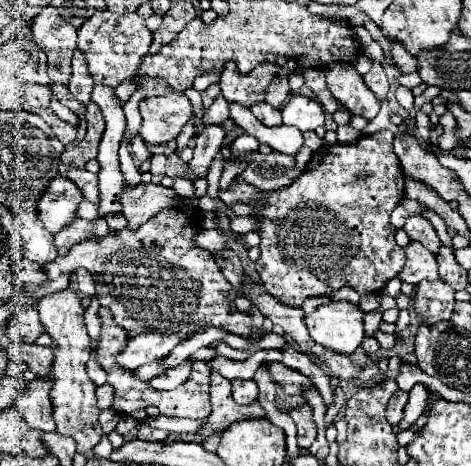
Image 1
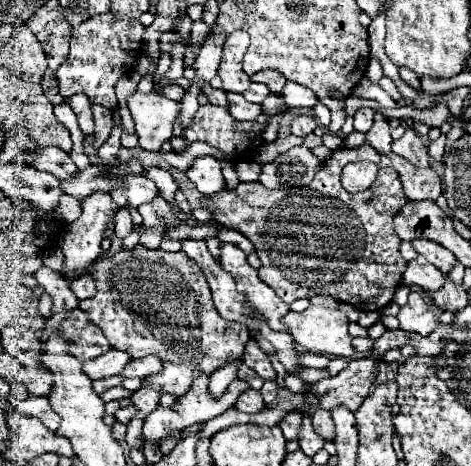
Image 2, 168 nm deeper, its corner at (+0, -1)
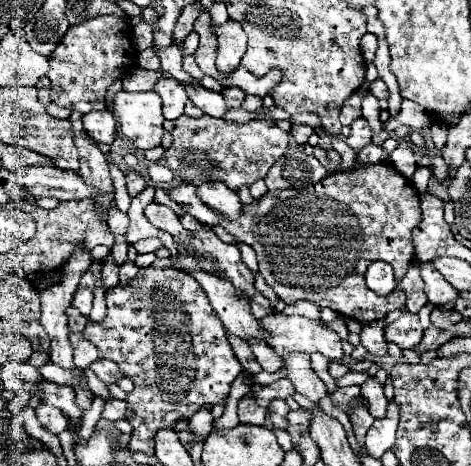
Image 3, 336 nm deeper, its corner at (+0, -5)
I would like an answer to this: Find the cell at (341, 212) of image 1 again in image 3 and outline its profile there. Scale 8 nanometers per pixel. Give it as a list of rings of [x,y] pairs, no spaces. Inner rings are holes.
[[[370,164],[370,166],[358,166],[358,168],[348,170],[348,172],[330,174],[330,176],[326,176],[326,180],[322,180],[322,182],[318,182],[318,184],[314,184],[314,186],[308,186],[303,192],[302,190],[295,191],[296,193],[293,193],[295,195],[290,196],[290,191],[291,190],[278,190],[278,192],[266,192],[264,198],[254,200],[250,206],[244,206],[244,208],[242,208],[242,216],[238,216],[238,220],[234,220],[234,222],[230,222],[230,224],[222,224],[222,220],[218,220],[218,216],[214,216],[214,212],[210,212],[210,208],[206,208],[206,204],[202,204],[202,200],[198,200],[196,188],[194,188],[192,184],[182,182],[180,186],[170,188],[170,190],[168,190],[168,196],[170,196],[172,202],[180,204],[182,210],[188,212],[188,214],[190,214],[192,218],[196,218],[198,222],[208,224],[208,226],[222,226],[222,228],[226,228],[234,238],[238,238],[242,244],[248,244],[250,248],[254,248],[254,252],[258,254],[258,264],[260,264],[260,274],[262,274],[262,278],[266,280],[268,286],[274,288],[274,292],[278,294],[278,298],[284,300],[286,304],[294,304],[294,302],[298,302],[298,300],[308,300],[308,302],[314,302],[316,306],[328,306],[328,308],[332,308],[334,312],[338,312],[338,314],[342,314],[342,316],[346,316],[346,318],[354,318],[354,320],[358,320],[358,322],[384,320],[390,312],[404,308],[406,296],[404,296],[402,290],[394,290],[394,292],[388,294],[388,296],[380,296],[380,294],[372,292],[372,290],[366,286],[366,282],[364,282],[364,272],[366,272],[366,268],[368,268],[374,260],[384,260],[384,262],[388,262],[388,264],[394,268],[396,280],[402,280],[404,274],[406,274],[406,270],[408,270],[408,266],[416,260],[414,242],[412,242],[412,230],[420,224],[420,218],[422,218],[422,216],[420,216],[420,194],[418,194],[418,190],[416,190],[412,184],[408,184],[408,180],[406,180],[402,174],[394,172],[394,168],[390,168],[388,164]]]

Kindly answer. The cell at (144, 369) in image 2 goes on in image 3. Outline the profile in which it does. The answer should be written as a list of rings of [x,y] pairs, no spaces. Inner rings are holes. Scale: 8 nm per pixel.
[[[96,360],[90,364],[90,368],[104,384],[116,384],[122,378],[120,368],[110,360]]]

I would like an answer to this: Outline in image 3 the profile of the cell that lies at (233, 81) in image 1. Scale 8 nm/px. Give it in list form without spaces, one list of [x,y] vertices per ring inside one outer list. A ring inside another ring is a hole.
[[[228,20],[220,26],[216,26],[216,36],[218,36],[218,58],[216,66],[218,72],[228,76],[240,66],[240,60],[246,52],[246,34],[240,26],[240,22]]]

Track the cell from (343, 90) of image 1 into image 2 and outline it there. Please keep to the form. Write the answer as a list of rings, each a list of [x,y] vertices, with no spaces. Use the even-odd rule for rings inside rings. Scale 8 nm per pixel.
[[[358,108],[354,114],[354,130],[368,132],[374,122],[374,110],[372,108]]]

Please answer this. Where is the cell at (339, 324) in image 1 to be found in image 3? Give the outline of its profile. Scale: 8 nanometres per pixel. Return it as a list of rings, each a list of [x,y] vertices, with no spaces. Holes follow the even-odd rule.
[[[270,312],[268,316],[264,316],[260,320],[260,328],[268,332],[268,346],[280,356],[288,356],[292,352],[304,352],[304,354],[322,354],[326,356],[330,362],[340,362],[342,360],[342,340],[338,338],[336,332],[328,330],[326,326],[322,326],[318,320],[308,320],[304,316],[286,316],[282,312]]]

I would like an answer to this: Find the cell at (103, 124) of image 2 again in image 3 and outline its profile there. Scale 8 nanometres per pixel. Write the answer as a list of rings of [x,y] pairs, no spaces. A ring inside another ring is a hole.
[[[108,110],[102,112],[88,112],[82,116],[84,130],[88,132],[90,138],[102,144],[112,144],[114,134],[116,134],[116,120]]]

